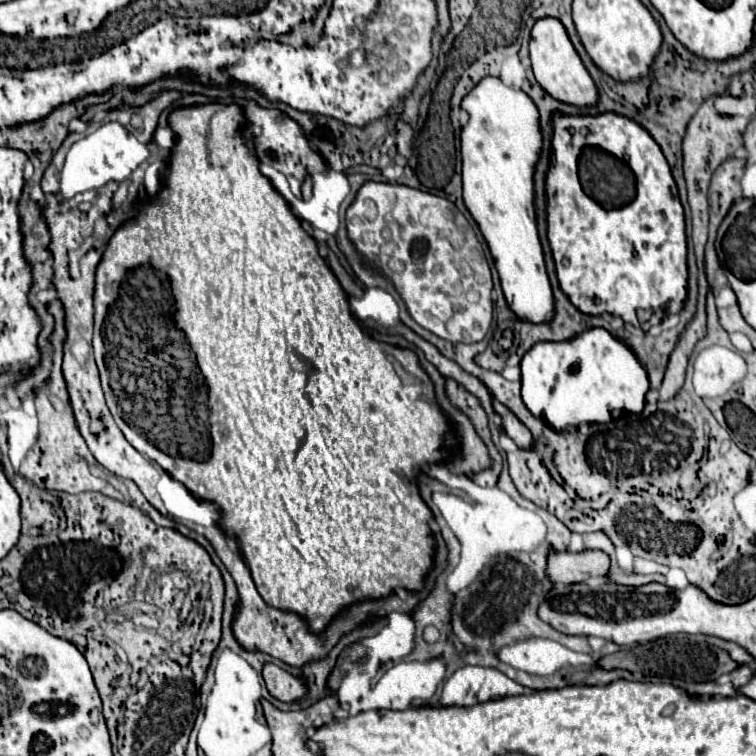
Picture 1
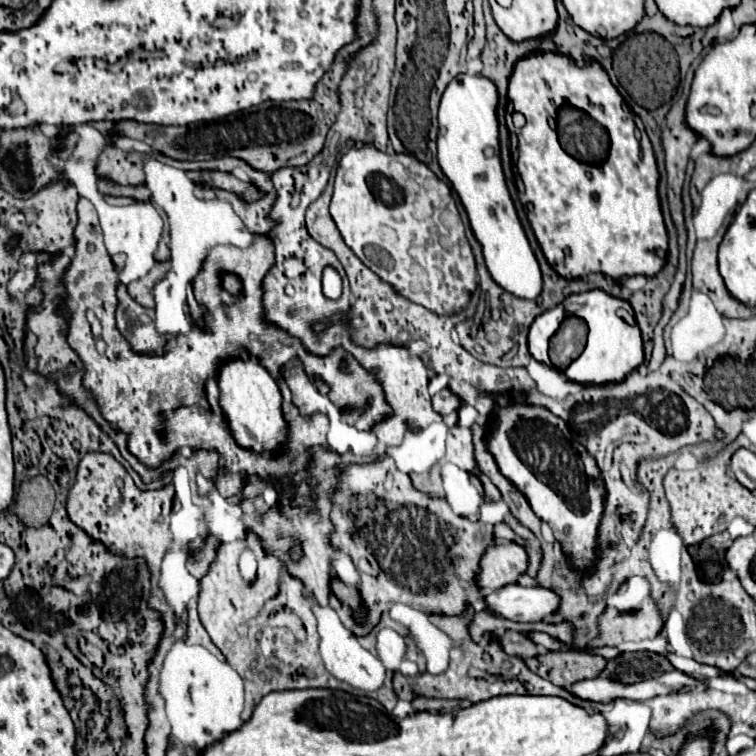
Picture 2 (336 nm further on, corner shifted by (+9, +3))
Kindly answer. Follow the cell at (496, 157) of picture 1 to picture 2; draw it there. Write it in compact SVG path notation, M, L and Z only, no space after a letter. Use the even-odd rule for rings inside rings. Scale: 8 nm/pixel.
M466 73L454 77L438 109L438 163L468 213L492 279L516 297L536 299L542 291L542 273L504 181L496 105L498 95L490 79Z

